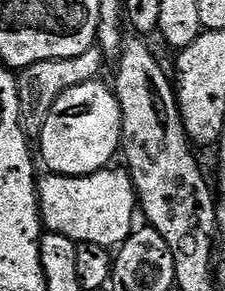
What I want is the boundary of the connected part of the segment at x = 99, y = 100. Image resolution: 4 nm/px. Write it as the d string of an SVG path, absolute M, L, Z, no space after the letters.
M94 81L92 83L84 83L83 85L75 85L75 89L67 89L63 93L63 97L59 97L59 101L55 101L55 105L51 105L51 109L47 113L47 121L43 121L43 129L39 136L41 142L41 155L39 151L39 159L45 162L44 170L54 175L90 175L96 171L106 170L110 166L109 163L113 158L118 158L121 149L121 110L119 109L119 101L115 94L114 88L109 87L102 81Z

